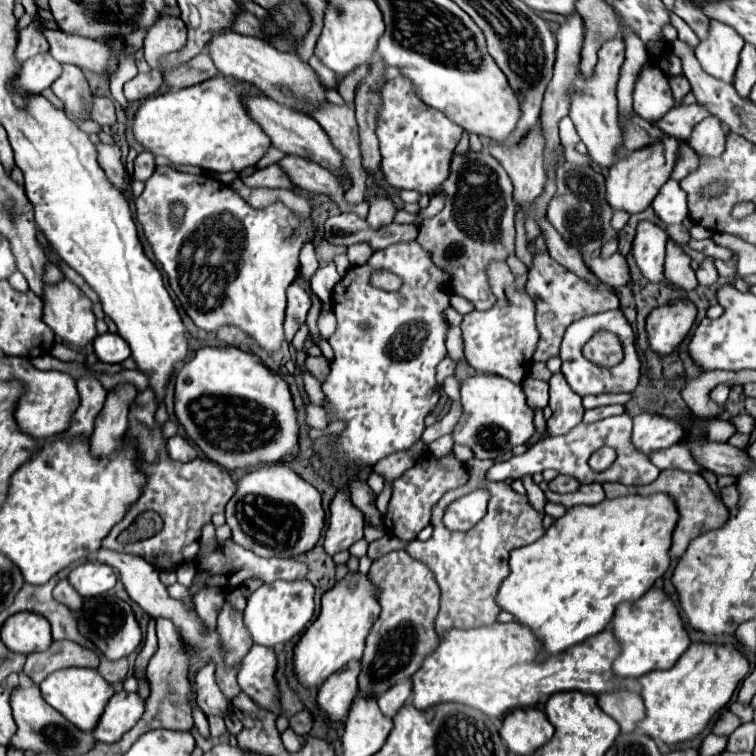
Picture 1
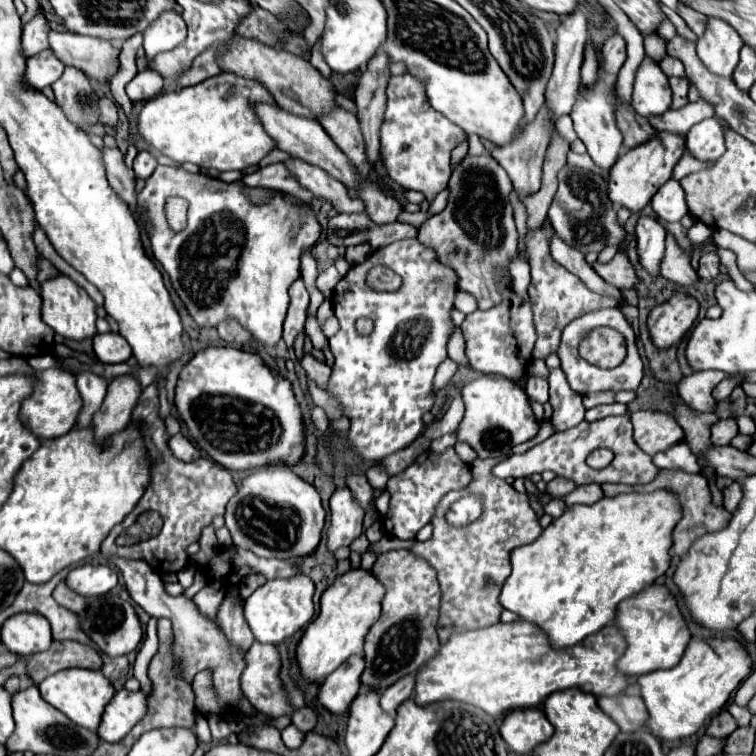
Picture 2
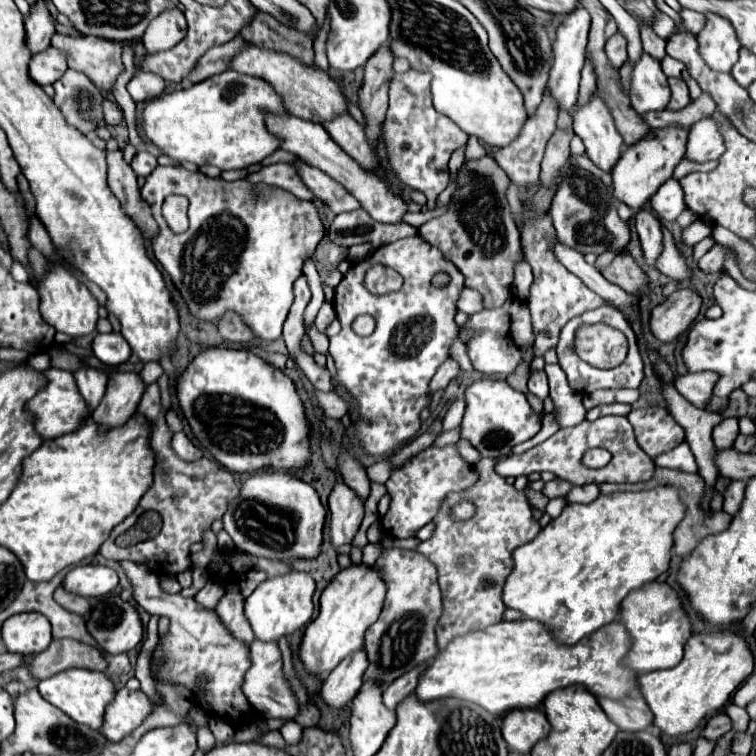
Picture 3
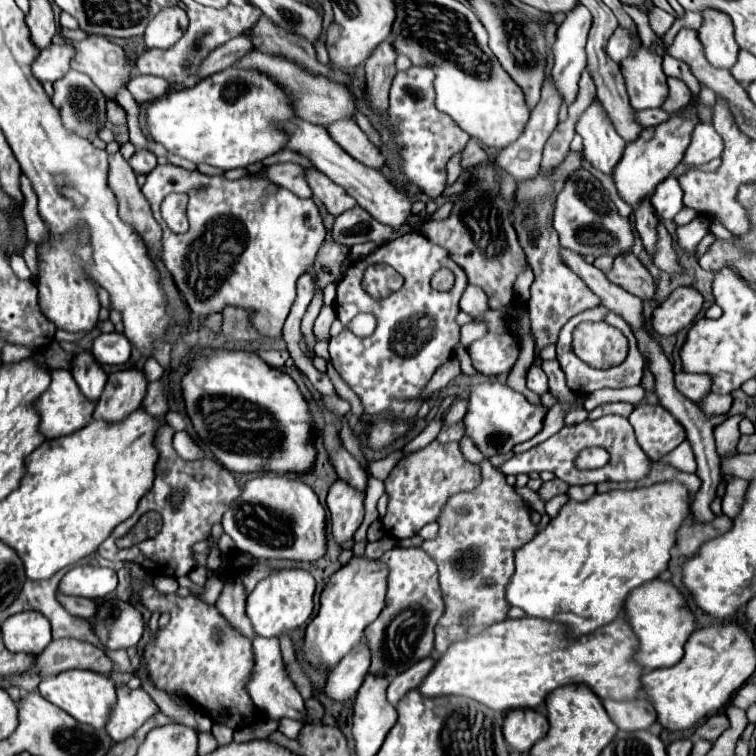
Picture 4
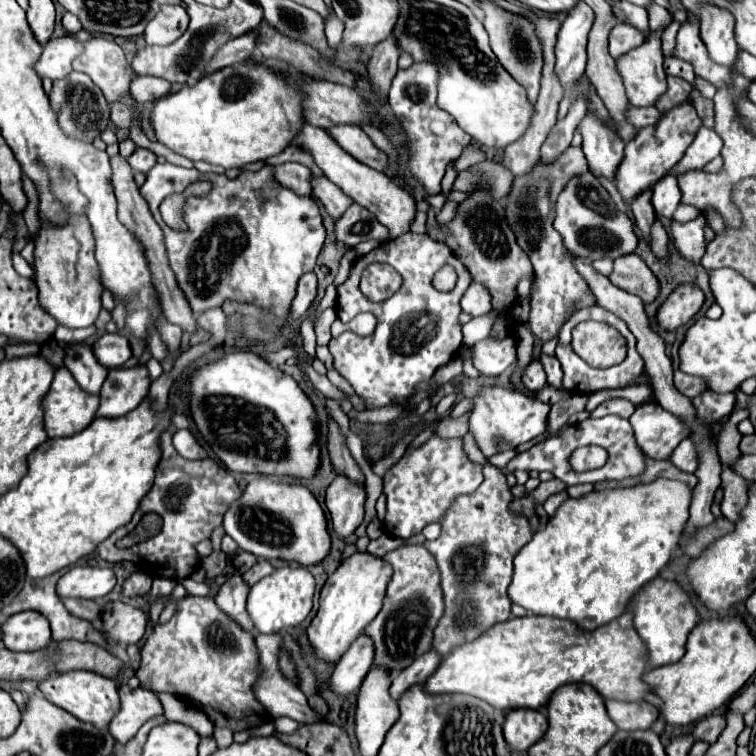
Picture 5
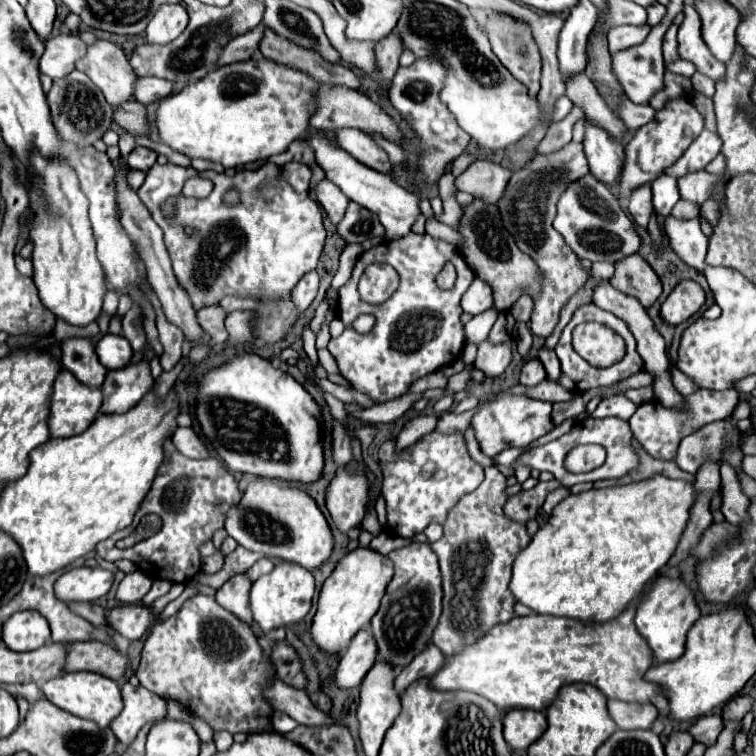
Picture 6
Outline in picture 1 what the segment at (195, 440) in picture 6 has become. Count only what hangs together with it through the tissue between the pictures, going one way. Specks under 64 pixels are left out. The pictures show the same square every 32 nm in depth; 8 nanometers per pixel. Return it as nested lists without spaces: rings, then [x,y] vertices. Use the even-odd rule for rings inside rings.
[[[180,434],[170,438],[168,452],[170,452],[170,458],[174,458],[178,462],[190,462],[190,460],[194,460],[198,456],[198,450]]]

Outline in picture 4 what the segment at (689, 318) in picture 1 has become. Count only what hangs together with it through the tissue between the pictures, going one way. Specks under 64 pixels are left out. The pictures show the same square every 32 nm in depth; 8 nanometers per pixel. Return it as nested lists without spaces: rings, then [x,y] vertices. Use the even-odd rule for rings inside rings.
[[[692,286],[676,288],[664,304],[654,310],[652,326],[658,336],[670,336],[688,326],[702,308],[702,294]]]

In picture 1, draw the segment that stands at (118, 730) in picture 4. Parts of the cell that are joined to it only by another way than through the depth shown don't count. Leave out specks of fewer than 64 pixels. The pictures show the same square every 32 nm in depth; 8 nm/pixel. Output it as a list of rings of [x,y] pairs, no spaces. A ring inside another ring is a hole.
[[[116,692],[92,732],[94,738],[100,742],[118,742],[142,718],[144,710],[146,706],[138,692]]]

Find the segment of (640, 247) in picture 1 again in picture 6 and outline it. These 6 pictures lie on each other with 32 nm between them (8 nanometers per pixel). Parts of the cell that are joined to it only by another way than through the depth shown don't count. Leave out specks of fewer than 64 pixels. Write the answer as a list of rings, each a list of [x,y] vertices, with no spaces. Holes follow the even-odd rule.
[[[646,184],[644,188],[636,188],[636,192],[632,192],[632,196],[628,196],[628,212],[632,214],[634,222],[640,224],[642,228],[648,226],[652,210],[654,208],[652,208],[650,184]]]

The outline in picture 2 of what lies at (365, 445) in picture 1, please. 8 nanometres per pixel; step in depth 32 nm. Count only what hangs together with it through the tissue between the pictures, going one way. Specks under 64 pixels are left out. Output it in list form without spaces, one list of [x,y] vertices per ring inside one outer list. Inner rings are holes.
[[[408,238],[392,242],[380,250],[374,250],[362,264],[354,264],[348,274],[338,282],[332,294],[332,308],[340,322],[340,332],[330,338],[330,352],[334,354],[334,372],[330,376],[328,392],[344,406],[344,416],[350,418],[348,444],[364,460],[380,460],[396,450],[410,446],[422,432],[424,422],[422,414],[428,412],[434,404],[432,378],[440,362],[448,358],[446,344],[454,332],[452,310],[456,298],[456,272],[438,264],[436,252],[424,248],[418,238]],[[382,264],[392,268],[402,276],[404,284],[396,292],[376,292],[366,286],[366,274],[372,266]],[[360,316],[374,320],[374,332],[370,336],[360,336],[354,328],[354,322]]]

